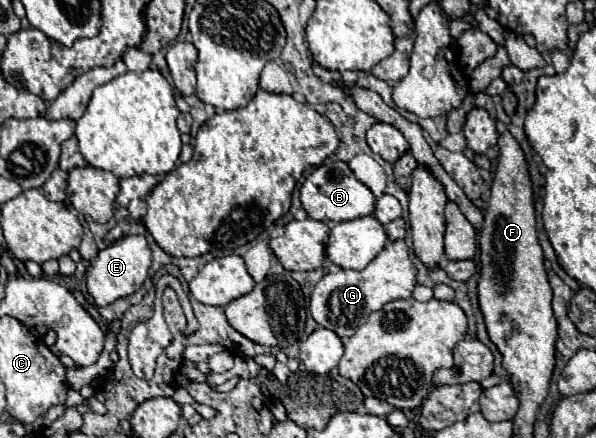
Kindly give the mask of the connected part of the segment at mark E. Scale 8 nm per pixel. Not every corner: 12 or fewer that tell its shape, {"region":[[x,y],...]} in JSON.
{"region":[[144,235],[100,249],[86,275],[92,305],[134,295],[152,253]]}

